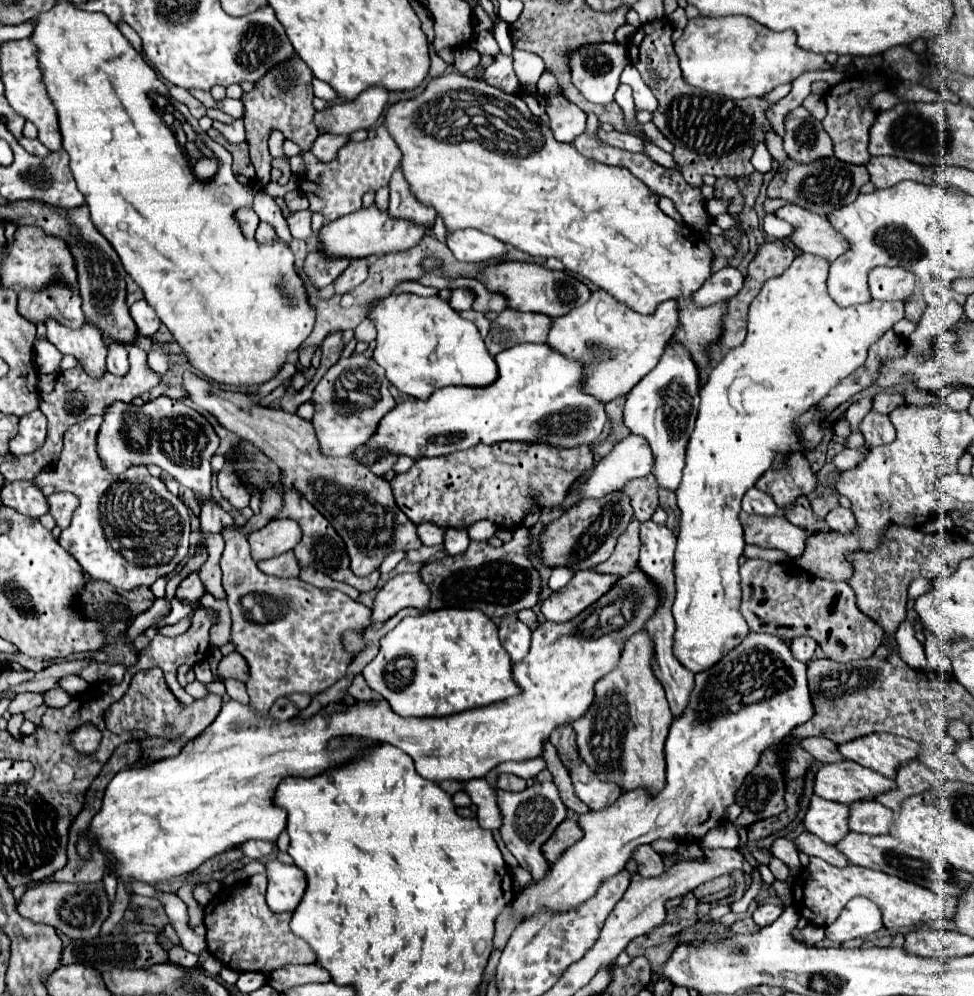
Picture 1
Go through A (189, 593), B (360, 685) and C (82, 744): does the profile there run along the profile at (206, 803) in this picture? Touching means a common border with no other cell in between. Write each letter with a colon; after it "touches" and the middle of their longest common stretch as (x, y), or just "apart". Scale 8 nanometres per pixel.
A: apart
B: touches (370, 699)
C: apart

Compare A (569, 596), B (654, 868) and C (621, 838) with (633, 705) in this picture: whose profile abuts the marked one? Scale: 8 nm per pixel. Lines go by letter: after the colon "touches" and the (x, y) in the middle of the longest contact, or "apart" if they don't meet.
A: apart
B: apart
C: touches (665, 768)

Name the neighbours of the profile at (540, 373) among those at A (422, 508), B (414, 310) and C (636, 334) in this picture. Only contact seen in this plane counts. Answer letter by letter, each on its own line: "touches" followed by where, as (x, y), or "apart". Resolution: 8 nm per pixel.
A: touches (506, 441)
B: touches (465, 385)
C: touches (586, 371)

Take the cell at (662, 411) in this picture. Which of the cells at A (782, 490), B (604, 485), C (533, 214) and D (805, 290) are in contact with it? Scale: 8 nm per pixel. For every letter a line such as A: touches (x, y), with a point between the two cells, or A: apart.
A: apart
B: touches (650, 446)
C: touches (692, 357)
D: touches (690, 437)

